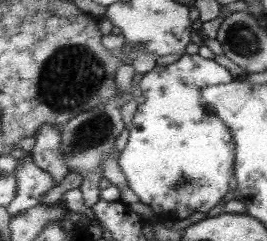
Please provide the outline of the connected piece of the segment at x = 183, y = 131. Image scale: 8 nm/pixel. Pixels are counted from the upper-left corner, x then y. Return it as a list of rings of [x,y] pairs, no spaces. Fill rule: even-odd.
[[[194,49],[180,55],[172,64],[156,65],[140,79],[140,89],[146,101],[136,109],[132,120],[134,127],[129,131],[125,149],[118,156],[118,165],[138,200],[148,205],[162,221],[184,220],[200,211],[206,213],[216,207],[230,190],[235,163],[232,132],[224,120],[209,112],[208,107],[200,102],[200,89],[206,85],[231,83],[233,80],[228,69],[214,59],[200,56]],[[182,177],[190,179],[186,179],[186,184],[180,184]]]

